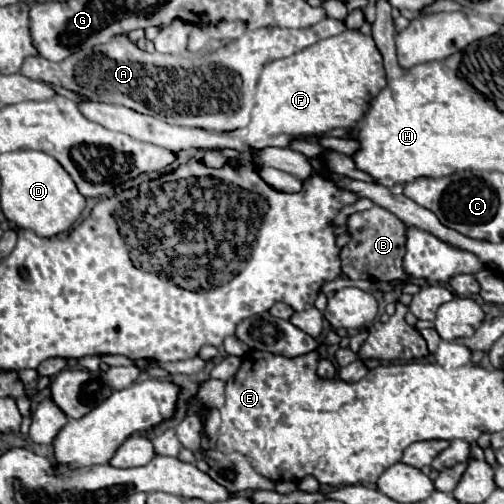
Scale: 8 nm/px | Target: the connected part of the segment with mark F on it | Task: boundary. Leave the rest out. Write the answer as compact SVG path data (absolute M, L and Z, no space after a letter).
M343 31L291 57L267 63L257 81L249 125L229 135L257 149L261 141L279 133L321 135L337 127L353 127L359 121L359 101L369 105L369 97L377 97L383 85L387 85L383 83L383 59L373 39L359 31Z

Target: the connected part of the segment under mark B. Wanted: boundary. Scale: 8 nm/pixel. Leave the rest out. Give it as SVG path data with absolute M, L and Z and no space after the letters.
M373 205L369 211L351 215L347 227L351 233L351 241L341 249L343 275L347 275L351 281L371 279L407 283L411 279L405 277L405 269L401 269L401 261L405 257L405 223L397 215L379 205Z

